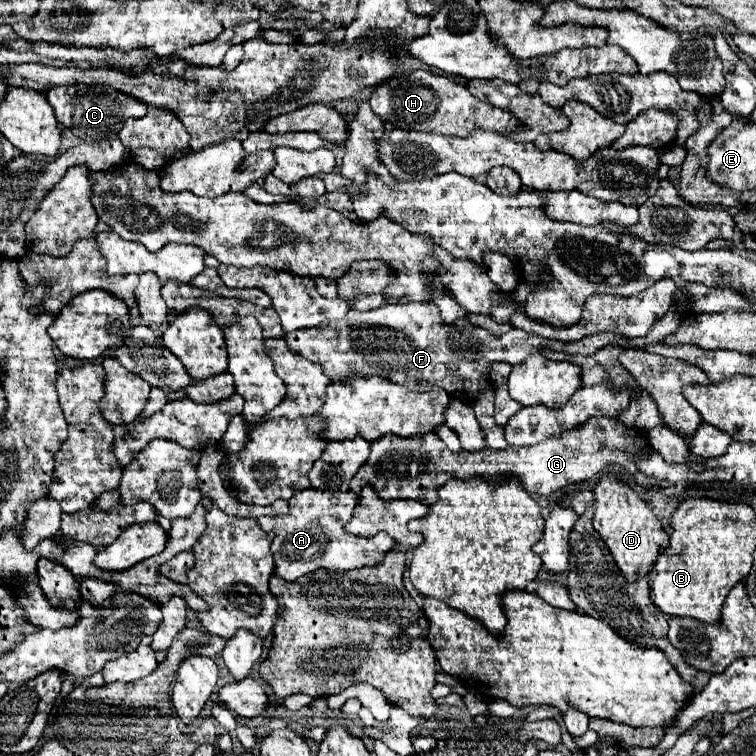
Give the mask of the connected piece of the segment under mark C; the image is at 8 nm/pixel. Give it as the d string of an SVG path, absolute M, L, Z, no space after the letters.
M58 86L46 94L48 102L54 108L56 120L70 128L78 138L86 142L96 142L114 136L120 132L122 122L128 118L142 118L148 112L148 106L118 92L108 86Z

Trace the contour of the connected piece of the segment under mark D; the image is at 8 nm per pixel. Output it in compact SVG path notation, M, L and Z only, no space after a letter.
M604 476L594 488L594 518L592 524L596 532L606 542L610 554L614 556L616 566L628 582L636 582L648 576L668 544L668 534L662 528L660 520L654 516L652 508L638 498L638 494L616 476Z

